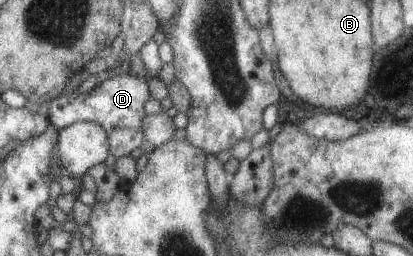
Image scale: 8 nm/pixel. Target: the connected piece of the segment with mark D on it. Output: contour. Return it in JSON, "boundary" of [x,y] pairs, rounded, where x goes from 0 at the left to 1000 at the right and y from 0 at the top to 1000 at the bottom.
{"boundary":[[[295,285],[252,313],[213,367],[189,375],[189,352],[172,371],[136,379],[123,391],[119,422],[121,477],[145,508],[186,477],[223,473],[249,492],[264,539],[264,602],[308,613],[327,578],[351,566],[354,539],[341,508],[349,406],[363,383],[358,320],[339,297]]]}

